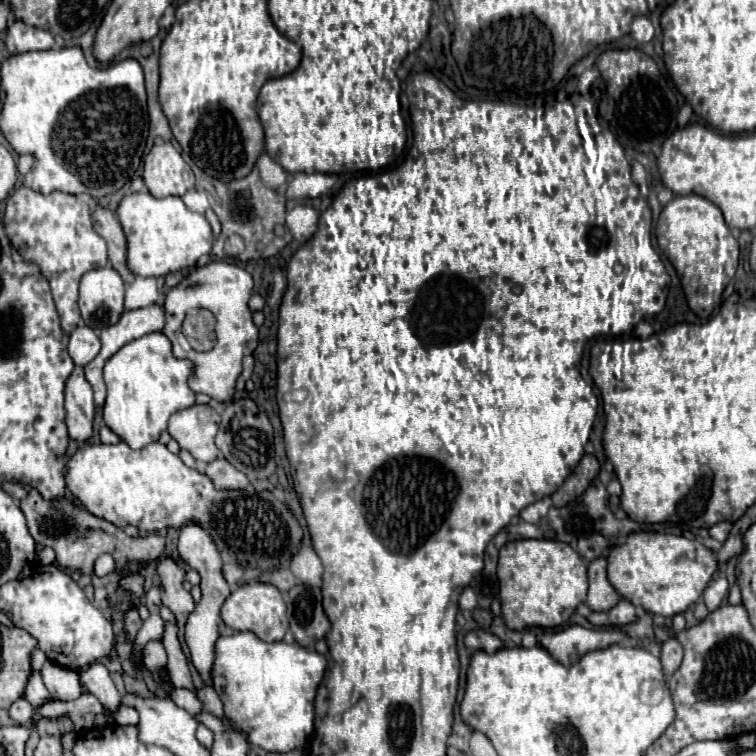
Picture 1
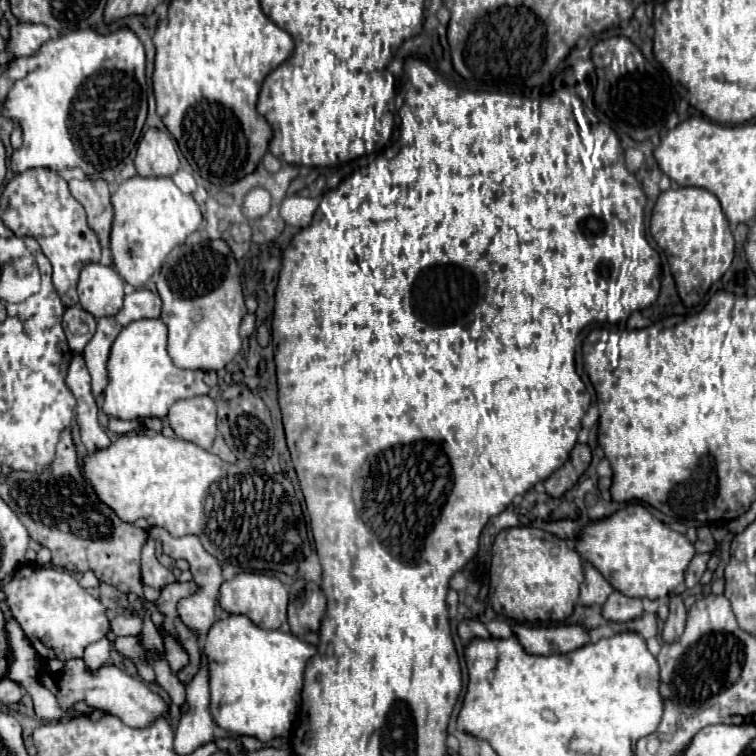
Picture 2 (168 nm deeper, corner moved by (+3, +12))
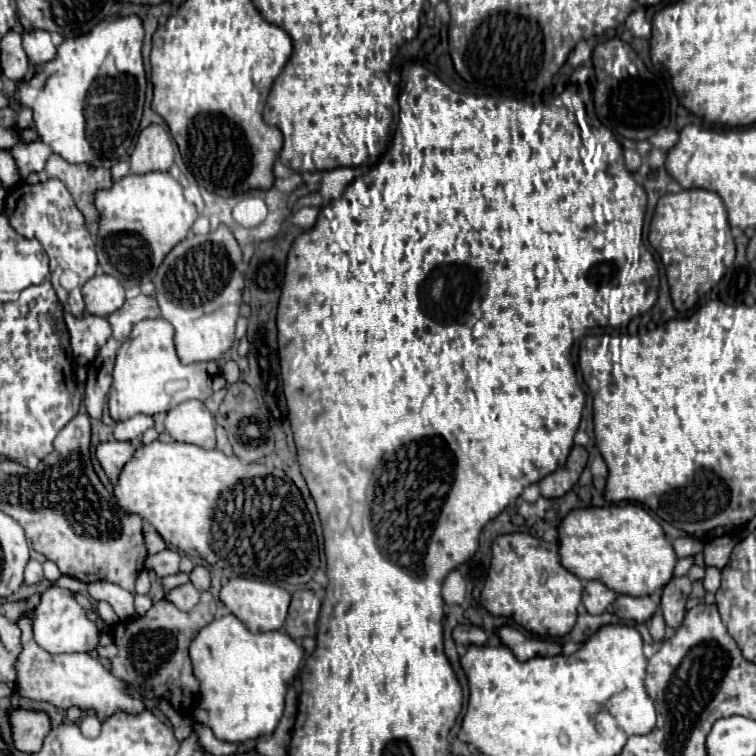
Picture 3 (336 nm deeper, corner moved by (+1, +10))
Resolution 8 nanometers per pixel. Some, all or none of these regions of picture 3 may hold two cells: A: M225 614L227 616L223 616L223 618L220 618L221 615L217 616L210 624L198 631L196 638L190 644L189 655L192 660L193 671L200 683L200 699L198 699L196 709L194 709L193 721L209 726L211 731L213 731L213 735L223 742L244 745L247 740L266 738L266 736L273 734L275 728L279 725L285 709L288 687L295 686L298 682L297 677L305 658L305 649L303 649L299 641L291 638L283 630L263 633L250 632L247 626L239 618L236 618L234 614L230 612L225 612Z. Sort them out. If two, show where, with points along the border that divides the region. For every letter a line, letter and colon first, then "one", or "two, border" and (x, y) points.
A: one

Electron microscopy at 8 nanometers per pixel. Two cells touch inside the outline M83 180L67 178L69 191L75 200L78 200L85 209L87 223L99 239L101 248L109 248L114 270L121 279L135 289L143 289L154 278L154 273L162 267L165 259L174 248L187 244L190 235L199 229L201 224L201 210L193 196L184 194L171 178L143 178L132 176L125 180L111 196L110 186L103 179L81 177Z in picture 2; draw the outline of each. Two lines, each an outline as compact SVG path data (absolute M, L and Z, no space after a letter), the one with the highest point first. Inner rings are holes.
M81 177L83 180L67 178L69 191L85 209L87 223L99 239L101 248L108 248L109 235L113 222L113 206L111 204L111 190L107 181Z
M132 176L125 180L111 196L113 222L109 235L109 246L114 270L121 279L135 289L143 289L154 278L154 273L162 267L174 248L187 244L190 235L199 229L201 210L193 196L184 194L171 178L143 178Z

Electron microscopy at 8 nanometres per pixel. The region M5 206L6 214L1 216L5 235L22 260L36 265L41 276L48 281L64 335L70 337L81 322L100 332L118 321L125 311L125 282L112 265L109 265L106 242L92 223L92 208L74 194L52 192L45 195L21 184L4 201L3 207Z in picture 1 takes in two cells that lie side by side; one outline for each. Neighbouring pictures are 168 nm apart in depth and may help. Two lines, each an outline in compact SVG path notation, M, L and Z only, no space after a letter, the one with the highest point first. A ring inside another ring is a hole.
M18 184L4 201L6 214L1 216L5 235L28 264L36 265L52 290L64 335L70 337L81 323L79 282L84 273L109 265L107 245L92 223L92 208L74 194L40 194Z
M112 265L94 268L79 282L81 321L96 332L108 328L125 311L125 282Z

